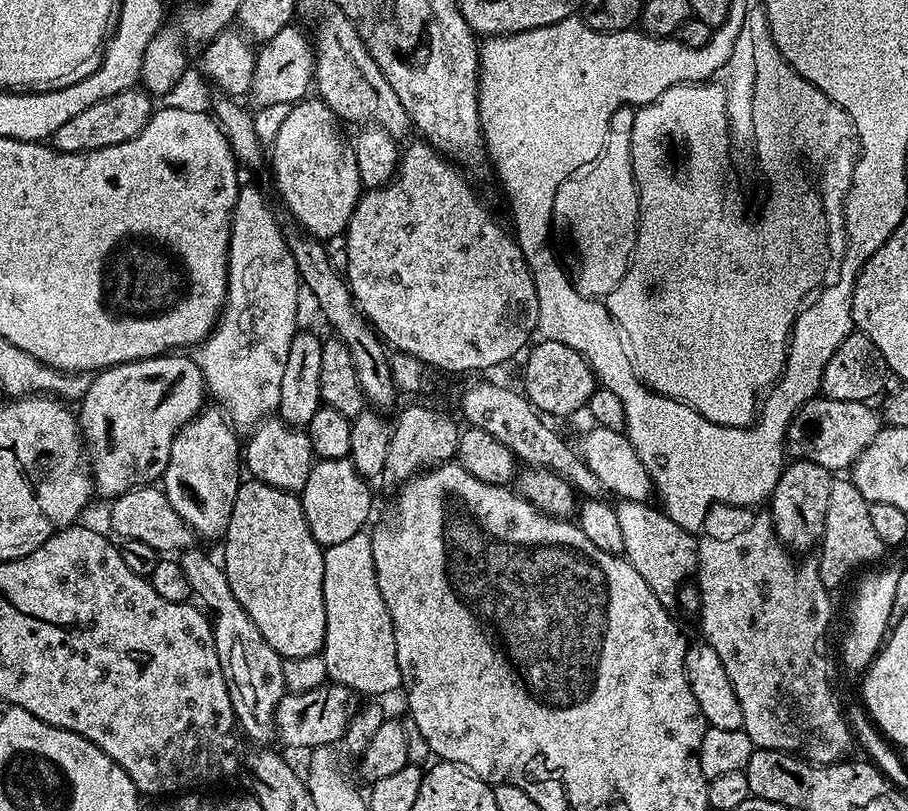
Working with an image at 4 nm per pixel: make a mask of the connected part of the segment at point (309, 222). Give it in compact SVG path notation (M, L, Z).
M305 98L297 100L287 109L284 121L276 128L276 137L270 148L270 164L272 160L272 180L280 191L280 200L288 207L295 223L303 228L309 236L316 237L321 242L328 242L331 236L336 236L347 229L350 218L356 209L356 203L362 195L362 185L358 174L358 158L355 147L340 133L341 125L323 100Z

